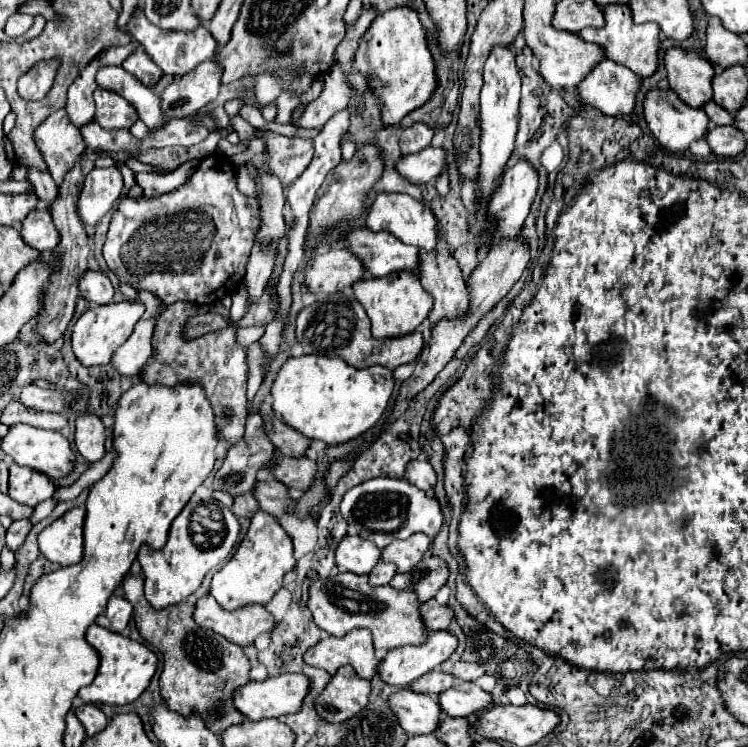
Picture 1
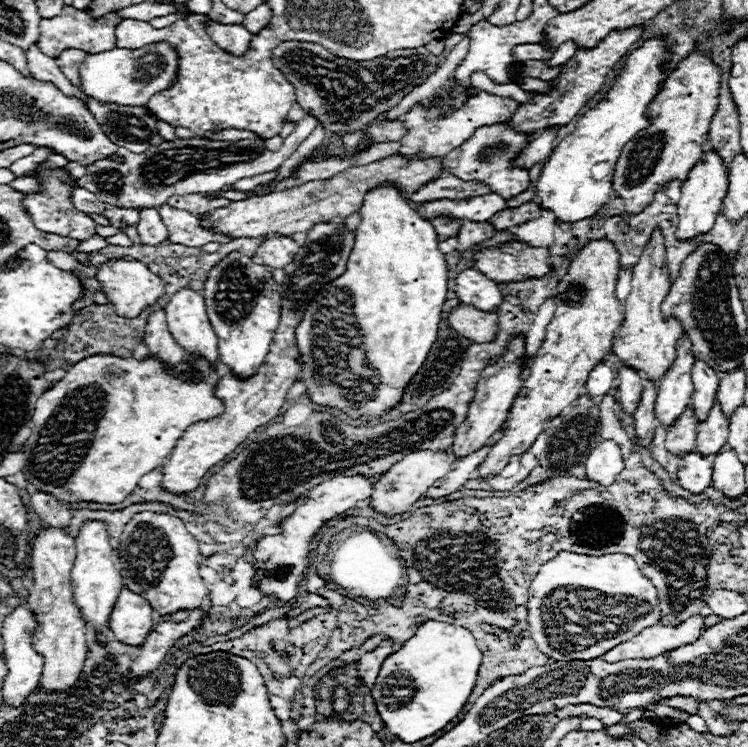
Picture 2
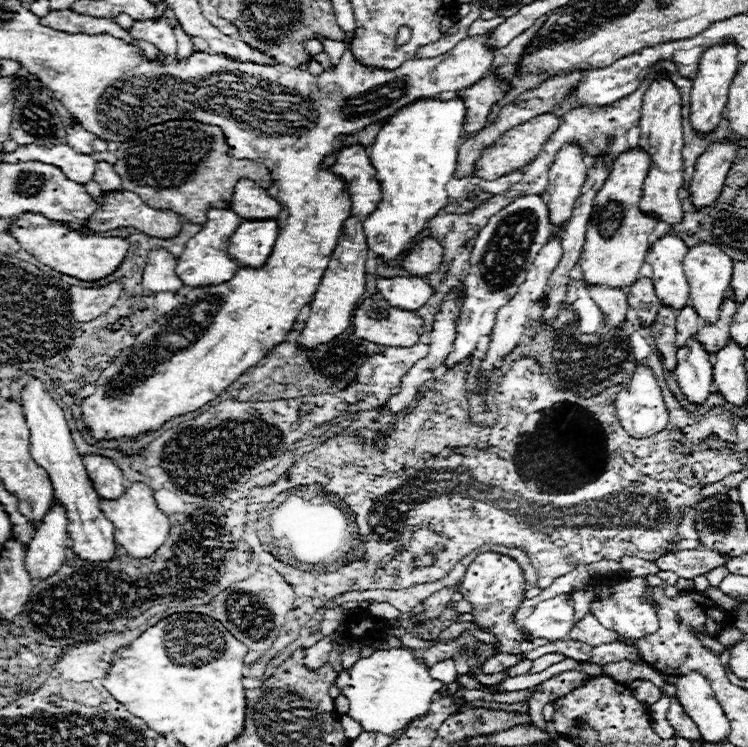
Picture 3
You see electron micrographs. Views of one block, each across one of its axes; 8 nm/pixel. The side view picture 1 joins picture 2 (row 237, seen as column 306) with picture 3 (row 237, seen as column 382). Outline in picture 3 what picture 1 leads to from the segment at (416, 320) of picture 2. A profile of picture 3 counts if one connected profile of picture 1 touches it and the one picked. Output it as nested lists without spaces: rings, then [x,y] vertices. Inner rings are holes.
[[[454,94],[452,98],[420,98],[412,104],[400,108],[378,132],[374,144],[368,148],[368,156],[372,166],[376,168],[376,180],[382,188],[382,200],[376,210],[364,222],[364,232],[368,238],[368,248],[374,256],[382,256],[384,262],[396,260],[404,250],[408,250],[410,242],[418,232],[426,228],[426,222],[438,214],[440,208],[448,204],[446,184],[454,176],[454,168],[458,162],[458,144],[462,142],[462,128],[466,120],[466,106]]]

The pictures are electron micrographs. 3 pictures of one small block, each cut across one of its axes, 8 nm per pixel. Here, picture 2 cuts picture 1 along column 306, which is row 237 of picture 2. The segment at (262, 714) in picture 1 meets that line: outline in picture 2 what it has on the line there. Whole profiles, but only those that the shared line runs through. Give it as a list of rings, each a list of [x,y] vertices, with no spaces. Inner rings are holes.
[[[704,150],[698,164],[694,164],[694,168],[688,172],[688,178],[682,182],[682,198],[678,200],[680,222],[678,222],[678,230],[676,230],[680,240],[688,240],[698,234],[710,232],[710,228],[714,226],[714,220],[720,212],[720,204],[726,196],[726,190],[728,190],[728,176],[726,176],[726,166],[724,166],[722,158],[714,150]]]

